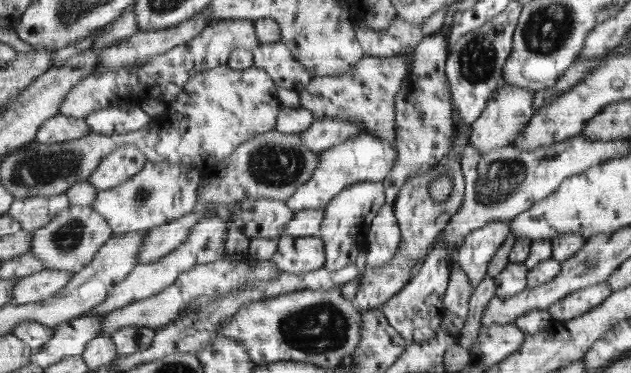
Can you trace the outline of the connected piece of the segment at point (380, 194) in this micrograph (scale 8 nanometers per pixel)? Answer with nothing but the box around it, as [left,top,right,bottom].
[319,181,386,271]

